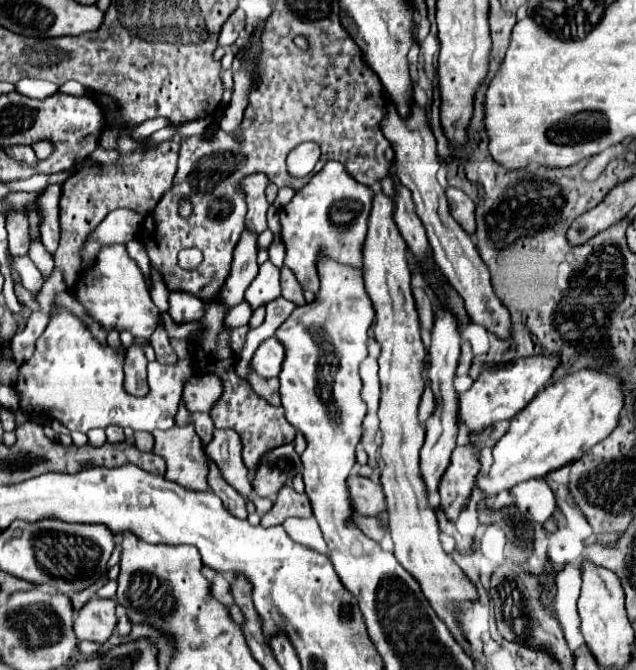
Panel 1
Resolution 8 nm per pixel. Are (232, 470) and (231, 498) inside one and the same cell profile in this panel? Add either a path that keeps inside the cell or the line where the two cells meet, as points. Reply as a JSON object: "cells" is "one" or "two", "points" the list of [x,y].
{"cells":"two","points":[[205,453],[212,458],[212,461],[215,461],[216,467],[222,473],[222,477],[242,495]]}

